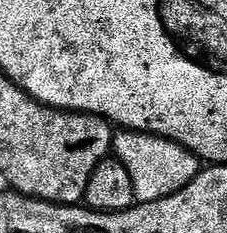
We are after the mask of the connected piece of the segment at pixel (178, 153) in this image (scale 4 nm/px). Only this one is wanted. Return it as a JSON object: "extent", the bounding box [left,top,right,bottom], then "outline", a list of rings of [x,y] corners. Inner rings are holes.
{"extent":[113,129,201,203],"outline":[[[119,129],[113,135],[113,155],[133,180],[136,203],[161,201],[192,183],[199,175],[201,161],[192,151],[186,151],[179,143],[149,135],[145,131]]]}

